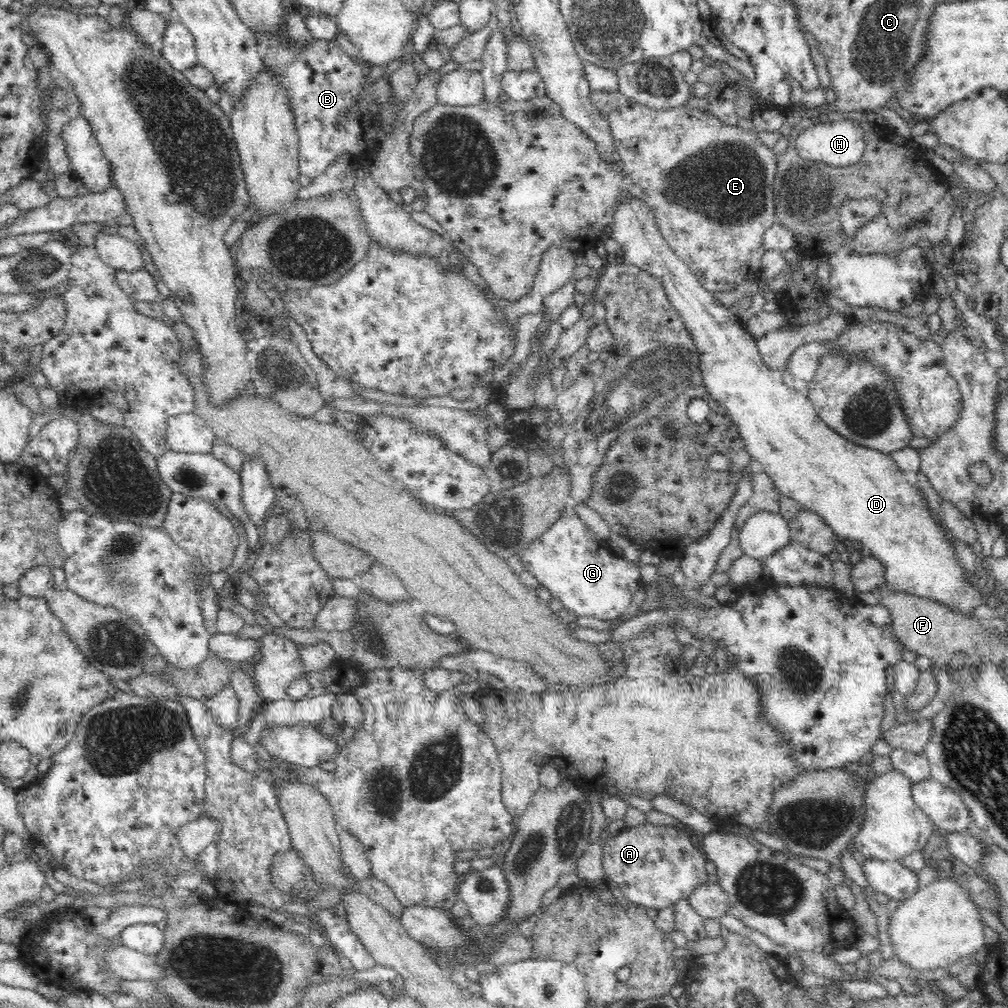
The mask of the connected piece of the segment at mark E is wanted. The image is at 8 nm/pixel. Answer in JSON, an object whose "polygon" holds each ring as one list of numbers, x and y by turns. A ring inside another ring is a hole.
{"polygon":[[628,99,625,105,608,114,610,131,614,135,616,151,620,157,621,167,624,177,630,178,630,183,634,183,644,189,639,198,654,212,657,224,664,240,669,248,688,265,688,268,696,275,700,284,711,293,732,292,736,290,744,280,752,280,760,276,761,263,764,254,764,234,771,228,777,220,776,206,774,203,774,182,777,168,777,155,774,150,766,147,758,138,758,130,743,129,738,125,724,124,716,115,705,110,680,106,670,109,655,109,640,104,634,99]]}

